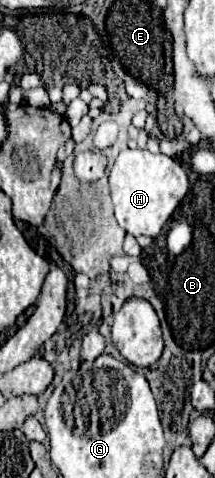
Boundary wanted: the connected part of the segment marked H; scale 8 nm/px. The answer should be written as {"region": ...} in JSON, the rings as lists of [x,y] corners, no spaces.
{"region":[[[125,149],[119,153],[113,169],[109,171],[109,189],[115,205],[117,223],[133,237],[157,237],[173,215],[181,199],[189,191],[189,177],[183,167],[163,153],[149,153],[143,149]]]}

